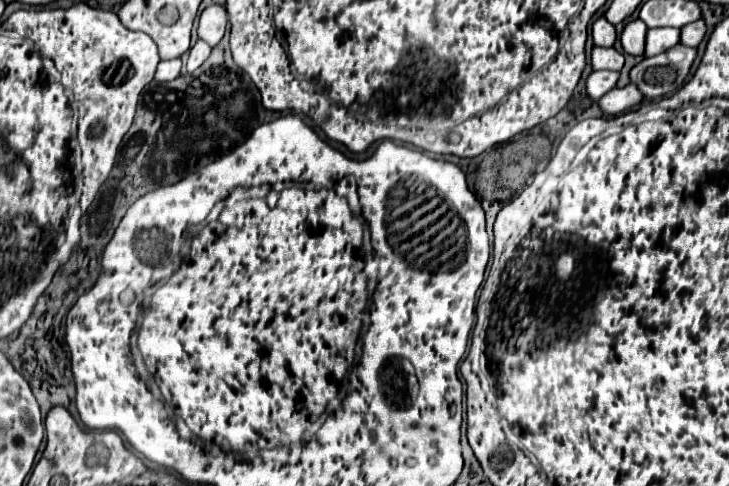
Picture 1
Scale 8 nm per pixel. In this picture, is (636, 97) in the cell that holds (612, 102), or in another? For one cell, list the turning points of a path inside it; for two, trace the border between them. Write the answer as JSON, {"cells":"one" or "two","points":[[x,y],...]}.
{"cells":"one","points":[[624,100]]}

